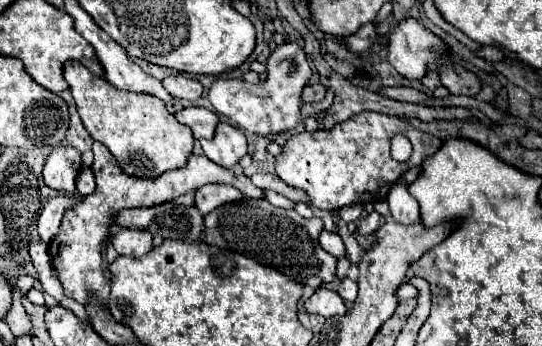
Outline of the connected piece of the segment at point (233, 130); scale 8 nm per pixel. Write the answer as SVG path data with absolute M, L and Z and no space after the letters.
M219 123L213 139L201 139L201 147L213 163L229 169L247 153L247 139L239 127Z

